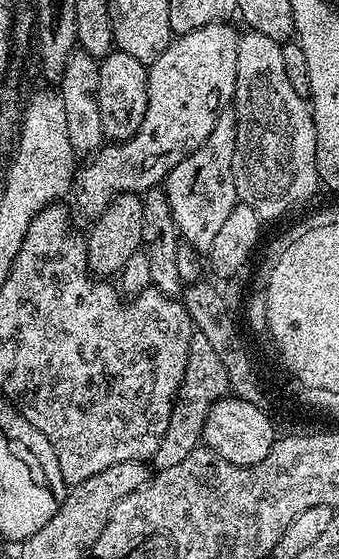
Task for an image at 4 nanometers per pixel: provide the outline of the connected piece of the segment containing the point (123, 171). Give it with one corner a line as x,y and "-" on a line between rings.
229,22
208,24
199,30
191,30
187,34
170,40
169,48
159,54
159,58
148,65
147,78
147,114
143,114
143,126
130,140
109,142
84,161
85,164
76,169
71,197
77,203
77,212
86,216
89,222
97,219
115,196
124,192
143,194
149,188
158,187
161,179
168,177
183,158
187,158
215,130
215,122
219,122
222,112
232,105
235,90
235,74
237,73
237,41
239,32

